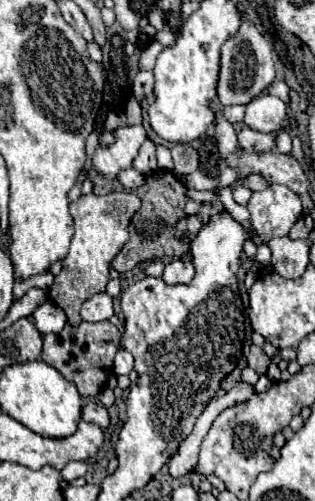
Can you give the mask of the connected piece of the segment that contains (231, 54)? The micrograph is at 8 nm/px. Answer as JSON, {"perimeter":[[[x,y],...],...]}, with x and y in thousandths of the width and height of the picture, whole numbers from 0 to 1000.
{"perimeter":[[[768,42],[762,62],[724,78],[705,94],[705,134],[692,158],[692,198],[705,210],[781,210],[794,206],[832,178],[844,178],[870,162],[870,126],[863,126],[863,90],[857,82],[813,58],[813,50]]]}

